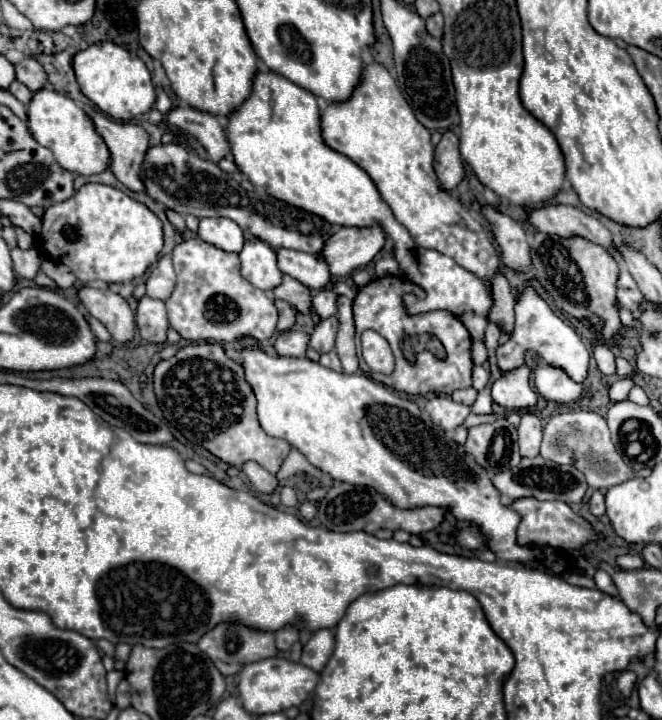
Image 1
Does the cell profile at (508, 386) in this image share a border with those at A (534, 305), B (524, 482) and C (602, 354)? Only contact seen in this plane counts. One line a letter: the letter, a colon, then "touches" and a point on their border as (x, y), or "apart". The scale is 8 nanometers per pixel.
A: touches (514, 367)
B: apart
C: apart

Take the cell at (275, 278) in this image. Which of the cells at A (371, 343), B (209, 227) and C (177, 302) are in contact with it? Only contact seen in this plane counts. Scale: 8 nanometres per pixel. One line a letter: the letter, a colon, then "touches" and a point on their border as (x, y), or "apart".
A: apart
B: touches (243, 244)
C: touches (250, 281)

